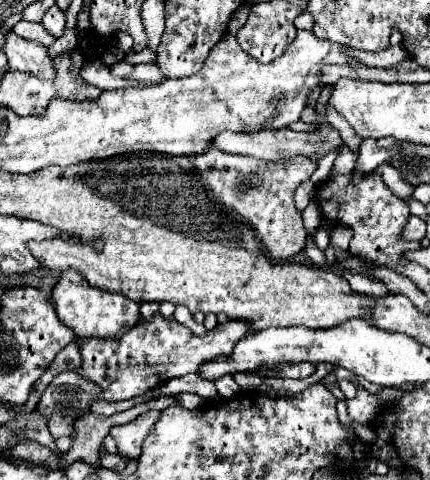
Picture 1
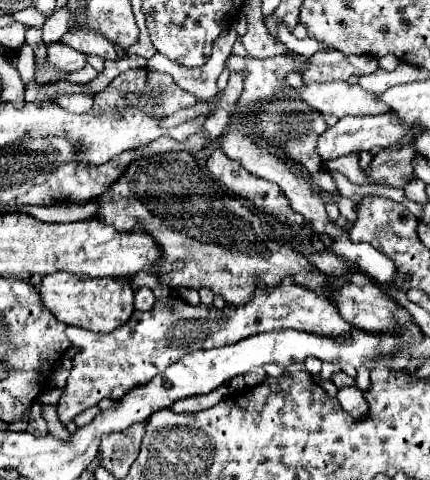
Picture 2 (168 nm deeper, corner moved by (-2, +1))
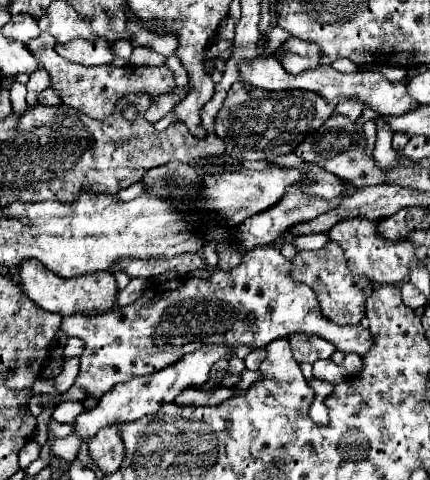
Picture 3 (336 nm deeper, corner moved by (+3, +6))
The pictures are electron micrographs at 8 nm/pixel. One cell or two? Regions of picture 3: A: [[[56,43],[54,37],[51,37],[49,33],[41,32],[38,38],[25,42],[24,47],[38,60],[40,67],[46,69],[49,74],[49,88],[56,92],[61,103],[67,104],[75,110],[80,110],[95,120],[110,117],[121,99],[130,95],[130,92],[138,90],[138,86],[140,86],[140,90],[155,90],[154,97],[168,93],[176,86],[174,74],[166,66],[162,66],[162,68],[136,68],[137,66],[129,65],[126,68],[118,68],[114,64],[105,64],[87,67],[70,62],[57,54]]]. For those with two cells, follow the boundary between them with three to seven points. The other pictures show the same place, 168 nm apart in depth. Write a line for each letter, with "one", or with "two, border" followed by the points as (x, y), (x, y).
A: one

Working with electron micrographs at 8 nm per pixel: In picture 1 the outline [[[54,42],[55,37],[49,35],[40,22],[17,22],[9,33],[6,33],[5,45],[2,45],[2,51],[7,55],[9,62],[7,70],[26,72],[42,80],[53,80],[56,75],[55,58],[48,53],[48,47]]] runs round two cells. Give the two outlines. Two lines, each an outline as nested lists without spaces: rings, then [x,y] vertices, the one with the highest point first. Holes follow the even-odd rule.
[[[20,21],[11,28],[12,32],[15,32],[19,38],[24,38],[24,40],[29,40],[32,42],[38,42],[43,44],[45,47],[51,47],[55,42],[55,37],[49,35],[43,24],[40,22],[26,22]]]
[[[15,32],[6,33],[2,51],[7,55],[7,70],[26,72],[42,80],[53,80],[56,75],[54,57],[48,53],[48,47],[19,38]]]

